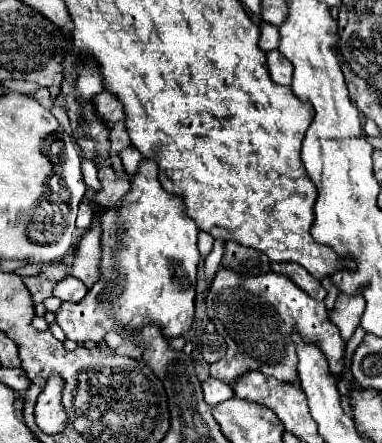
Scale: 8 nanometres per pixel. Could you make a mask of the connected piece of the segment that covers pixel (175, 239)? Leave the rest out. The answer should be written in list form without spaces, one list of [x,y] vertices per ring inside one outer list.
[[[143,159],[135,179],[131,181],[129,193],[121,199],[121,207],[109,209],[99,217],[101,223],[101,265],[99,281],[89,289],[89,293],[79,303],[63,301],[57,311],[57,323],[65,331],[67,339],[77,343],[85,341],[103,341],[109,331],[119,333],[125,341],[127,331],[139,333],[145,325],[161,327],[161,333],[167,339],[181,337],[193,327],[195,321],[195,287],[197,287],[197,235],[199,227],[189,215],[185,215],[185,203],[179,195],[167,193],[157,177],[157,163]]]

